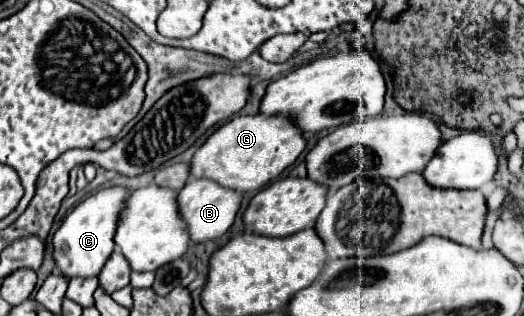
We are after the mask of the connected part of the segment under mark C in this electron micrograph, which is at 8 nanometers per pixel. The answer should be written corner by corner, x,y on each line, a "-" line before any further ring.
121,186
113,188
103,188
95,192
93,196
85,198
79,206
75,206
59,226
59,230
53,234
53,260
55,260
55,270
59,270
61,276
71,280
73,276
79,278
93,278
101,272
103,264
115,250
113,244
113,234
117,228
119,212
123,210
127,190

